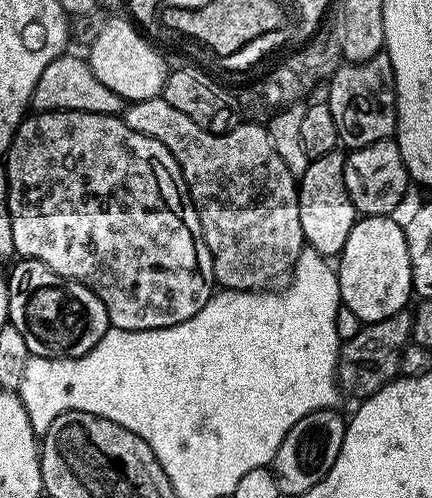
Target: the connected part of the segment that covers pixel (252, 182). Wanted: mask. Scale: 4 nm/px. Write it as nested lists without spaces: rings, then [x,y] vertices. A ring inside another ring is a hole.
[[[160,96],[129,103],[123,109],[122,119],[126,126],[130,126],[130,130],[152,136],[162,142],[170,154],[174,154],[190,198],[198,210],[204,241],[212,255],[216,283],[221,289],[233,292],[264,290],[275,285],[272,284],[275,280],[283,276],[285,279],[291,273],[301,250],[306,246],[302,234],[302,218],[298,218],[300,189],[297,177],[292,176],[286,162],[278,158],[278,150],[274,150],[274,142],[268,137],[267,127],[263,123],[241,122],[229,132],[207,132],[190,122],[182,110],[174,110],[174,106],[170,106],[170,102]]]

